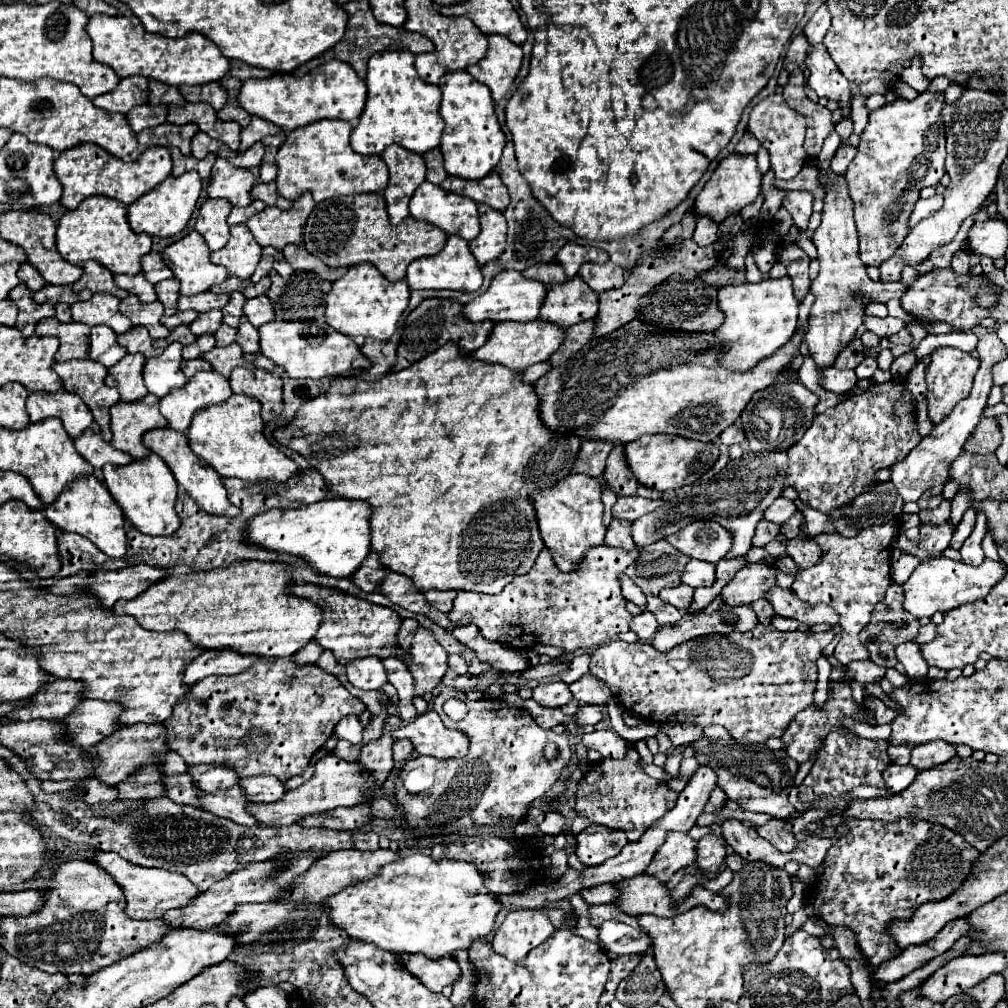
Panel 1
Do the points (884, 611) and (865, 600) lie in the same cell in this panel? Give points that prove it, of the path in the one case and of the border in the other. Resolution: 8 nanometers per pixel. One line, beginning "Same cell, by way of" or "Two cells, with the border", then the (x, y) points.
Two cells, with the border (869, 659), (868, 650), (861, 644), (858, 635), (870, 622), (871, 612), (873, 612), (879, 602), (883, 601), (887, 588), (892, 582)

